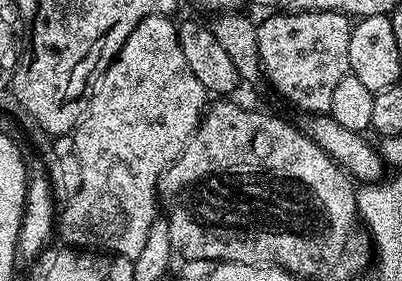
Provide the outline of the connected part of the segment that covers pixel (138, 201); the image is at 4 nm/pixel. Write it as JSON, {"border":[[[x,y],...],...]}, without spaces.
{"border":[[[147,16],[134,26],[120,53],[99,73],[86,111],[71,133],[78,150],[78,163],[82,166],[82,186],[78,186],[78,194],[63,205],[64,213],[59,213],[58,236],[60,232],[61,238],[68,243],[65,245],[73,249],[99,250],[131,261],[142,254],[146,234],[150,234],[150,226],[158,218],[156,184],[178,154],[182,154],[200,125],[210,96],[202,82],[194,78],[194,70],[186,66],[186,54],[182,54],[176,33],[177,25],[172,22],[167,16]]]}

